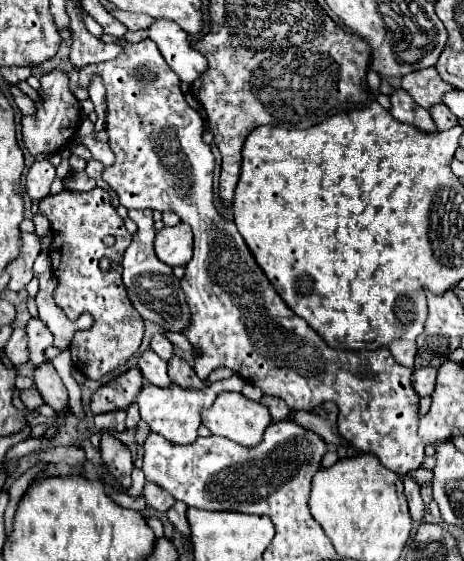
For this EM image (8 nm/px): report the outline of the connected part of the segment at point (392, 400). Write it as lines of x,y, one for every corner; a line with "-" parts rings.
125,39
121,41
123,45
123,53
119,57
115,57
113,61
105,61
105,63
97,63
93,67
83,67
83,71
79,71
79,79
81,79
81,85
85,87
87,81
91,79
93,73
99,73
103,77
103,83
105,83
105,89
107,89
107,123
105,123
105,131
109,135
109,147
111,151
115,153
115,163
113,167
105,169
103,171
103,181
107,181
111,185
111,189
117,191
119,195
119,201
123,207
127,209
157,209
157,211
173,211
181,217
183,223
187,223
191,229
193,229
193,237
195,237
195,243
193,243
193,259
187,263
185,267
185,275
181,279
181,289
185,291
185,299
187,299
187,305
189,305
189,311
191,311
191,323
189,327
185,329
185,337
189,339
189,343
193,345
193,369
197,373
197,377
201,381
207,381
209,373
215,371
217,367
229,367
233,369
235,373
239,373
245,381
257,385
265,395
277,395
281,399
285,399
285,403
293,409
293,411
299,411
299,409
313,409
325,401
333,401
337,403
339,407
339,419
337,419
337,427
339,427
339,433
351,443
355,445
359,451
363,453
373,453
379,457
381,465
385,465
387,469
391,469
393,473
397,473
399,477
403,477
405,473
409,471
415,471
419,469
423,457
425,457
425,443
419,435
419,419
421,419
421,413
419,413
419,395
415,393
415,389
411,387
411,371
407,373
407,369
403,369
401,365
397,365
397,361
393,359
389,347
379,347
379,349
361,349
361,351
341,351
341,349
333,349
329,345
325,345
325,341
317,335
317,331
313,331
305,319
297,317
285,303
283,299
277,295
277,291
273,289
271,281
267,279
267,275
263,273
263,269
257,265
257,261
253,259
245,239
241,237
241,233
237,231
237,225
225,217
219,215
215,203
213,203
213,153
211,153
211,147
207,143
203,143
201,139
201,133
203,133
203,117
187,105
179,85
181,81
177,79
177,73
165,63
165,59
161,59
161,53
157,49
157,45
151,41
151,39
145,39
143,43
127,43

